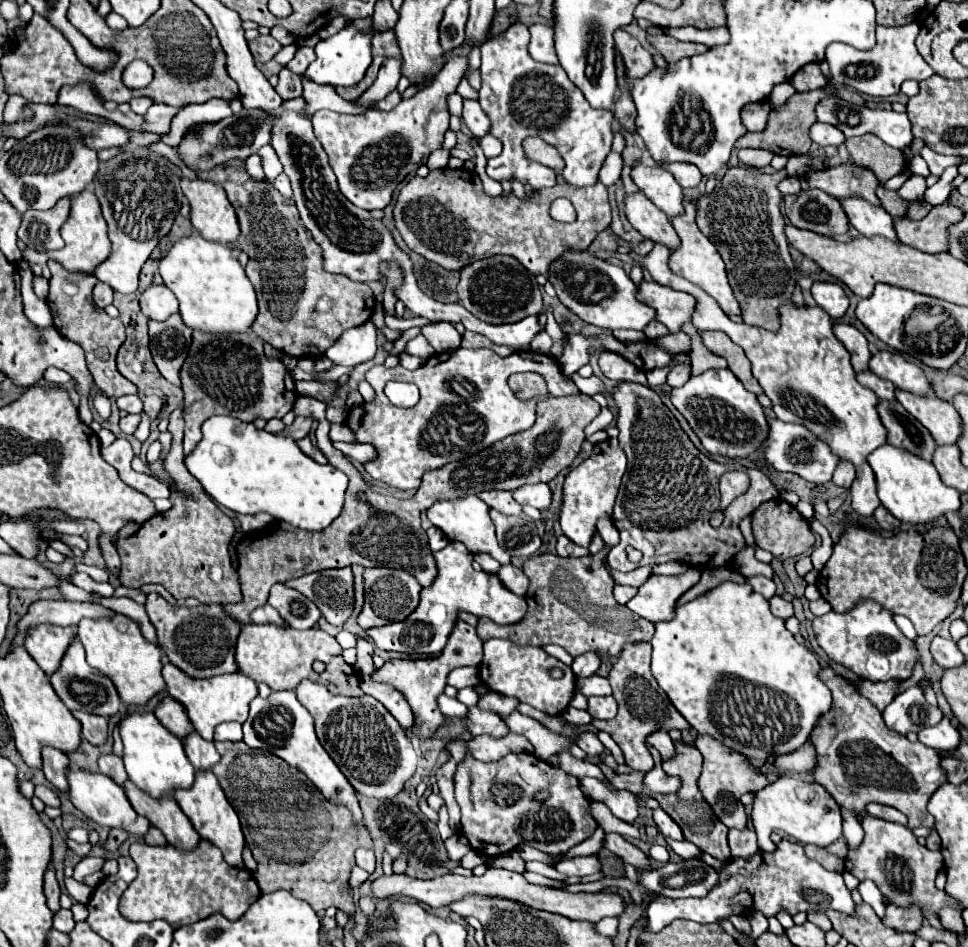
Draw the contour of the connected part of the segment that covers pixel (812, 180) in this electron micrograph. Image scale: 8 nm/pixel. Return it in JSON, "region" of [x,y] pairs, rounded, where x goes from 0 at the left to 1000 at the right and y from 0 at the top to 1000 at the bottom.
{"region":[[[875,168],[873,172],[869,172],[865,176],[825,187],[825,191],[827,191],[827,200],[844,197],[865,210],[877,208],[879,204],[885,202],[896,212],[908,214],[908,210],[904,208],[904,185],[879,168]]]}

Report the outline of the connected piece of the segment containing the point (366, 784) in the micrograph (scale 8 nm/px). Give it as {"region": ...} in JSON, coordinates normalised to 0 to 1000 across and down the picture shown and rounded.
{"region":[[[311,719],[307,738],[325,759],[325,772],[336,793],[342,797],[350,812],[356,816],[358,825],[365,827],[367,835],[379,842],[406,844],[418,829],[418,825],[431,812],[431,797],[427,793],[425,780],[412,766],[408,757],[385,736],[350,736],[325,719]]]}

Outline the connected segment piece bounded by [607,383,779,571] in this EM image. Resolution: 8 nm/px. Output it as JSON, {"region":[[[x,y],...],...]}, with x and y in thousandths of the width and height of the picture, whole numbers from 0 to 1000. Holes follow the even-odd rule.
{"region":[[[642,404],[633,409],[631,419],[639,432],[637,464],[642,474],[648,478],[650,491],[631,544],[642,563],[642,571],[627,584],[627,595],[637,603],[654,603],[662,597],[687,592],[706,592],[714,599],[728,601],[755,599],[757,588],[770,578],[763,550],[770,544],[776,544],[786,531],[803,527],[805,518],[801,512],[784,495],[768,493],[776,512],[751,535],[747,554],[737,559],[732,546],[743,531],[743,504],[749,497],[765,495],[765,491],[759,487],[743,489],[726,480],[675,411],[660,404]],[[648,578],[662,582],[664,590],[652,595],[648,590]]]}

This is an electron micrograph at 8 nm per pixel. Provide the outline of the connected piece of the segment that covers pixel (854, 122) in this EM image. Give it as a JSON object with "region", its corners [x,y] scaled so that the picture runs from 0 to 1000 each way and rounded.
{"region":[[[854,102],[844,111],[844,128],[848,130],[856,130],[861,134],[865,134],[867,138],[871,138],[873,145],[883,145],[883,143],[906,143],[912,151],[933,157],[939,155],[943,149],[943,140],[941,140],[941,128],[935,119],[925,119],[923,116],[906,115],[896,112],[885,113],[879,111],[875,107],[869,107],[865,102]]]}

